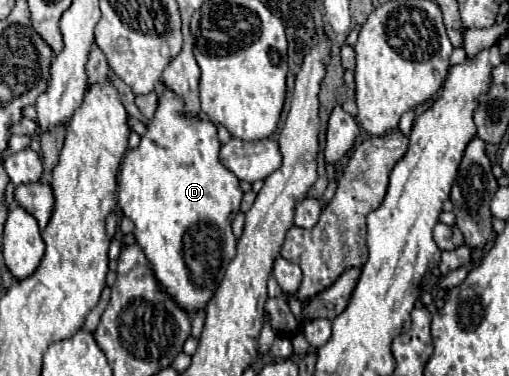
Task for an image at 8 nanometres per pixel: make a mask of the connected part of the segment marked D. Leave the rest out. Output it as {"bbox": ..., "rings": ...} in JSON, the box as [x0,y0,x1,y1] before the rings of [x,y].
{"bbox":[117,89,243,315],"rings":[[[165,89],[139,147],[127,151],[121,163],[117,197],[121,211],[135,225],[135,241],[143,249],[157,283],[175,299],[175,303],[179,303],[179,307],[183,307],[183,311],[191,315],[207,305],[225,275],[227,263],[235,257],[237,239],[231,231],[231,223],[239,213],[243,191],[239,189],[239,179],[219,163],[221,143],[217,141],[217,127],[207,119],[181,115],[181,107],[181,97]]]}

